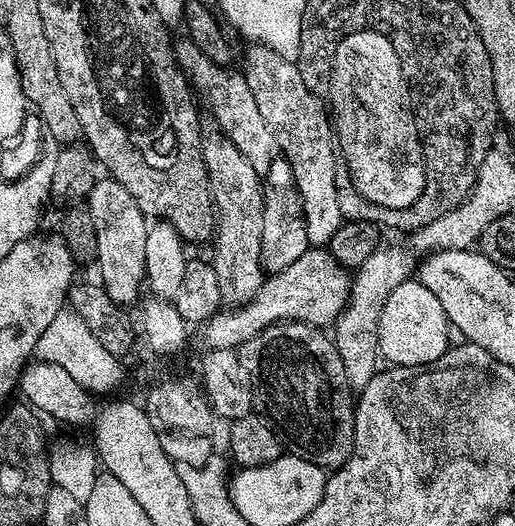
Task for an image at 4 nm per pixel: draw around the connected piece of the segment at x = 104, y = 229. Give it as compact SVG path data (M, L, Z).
M112 178L98 179L87 201L91 218L95 222L95 246L97 259L95 268L101 271L99 282L108 297L121 307L130 306L145 284L145 259L147 258L147 234L151 224L139 210L135 198L123 190L123 186Z

